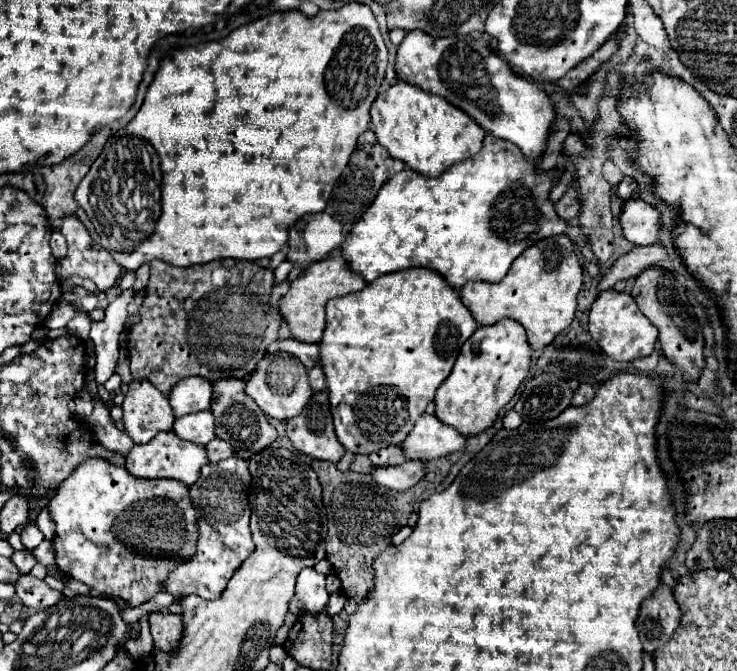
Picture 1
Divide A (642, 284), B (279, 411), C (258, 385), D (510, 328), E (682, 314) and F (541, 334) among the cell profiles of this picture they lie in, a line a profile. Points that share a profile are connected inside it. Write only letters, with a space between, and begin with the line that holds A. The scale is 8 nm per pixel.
A E
B C
D
F

